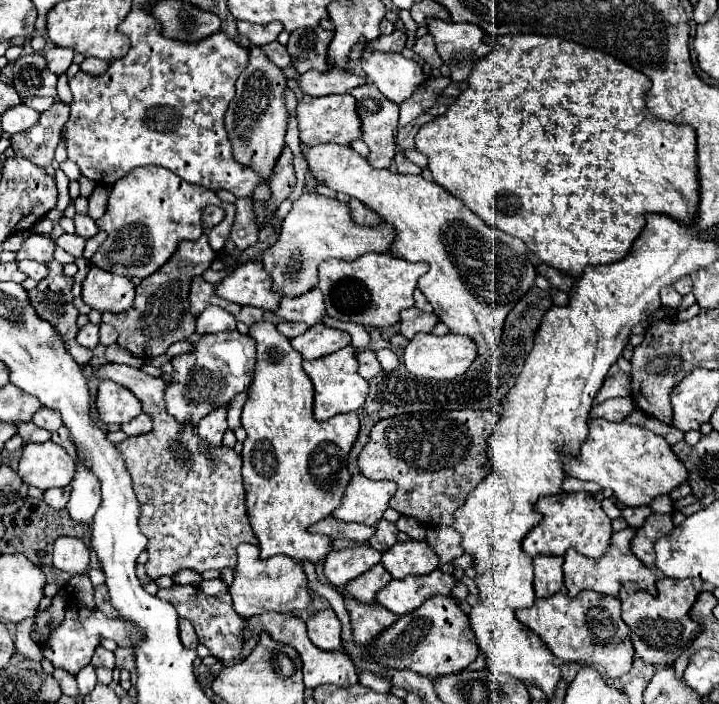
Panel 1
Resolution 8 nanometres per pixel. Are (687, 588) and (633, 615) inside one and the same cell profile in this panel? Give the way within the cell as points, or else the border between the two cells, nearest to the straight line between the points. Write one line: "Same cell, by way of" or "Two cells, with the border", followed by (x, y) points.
Same cell, by way of (661, 605)

